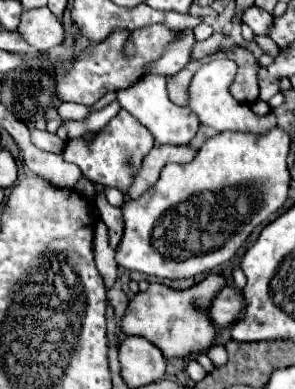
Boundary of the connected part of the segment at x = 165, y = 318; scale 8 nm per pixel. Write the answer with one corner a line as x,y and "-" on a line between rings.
208,274
202,282
186,290
174,290
166,284
152,282
146,292
138,292
130,300
120,320
120,330
126,336
146,338
148,342
152,342
162,350
166,360
186,358
206,352
214,344
220,332
218,326
212,326
212,318
208,318
208,306
224,286
226,286
226,278
222,274

